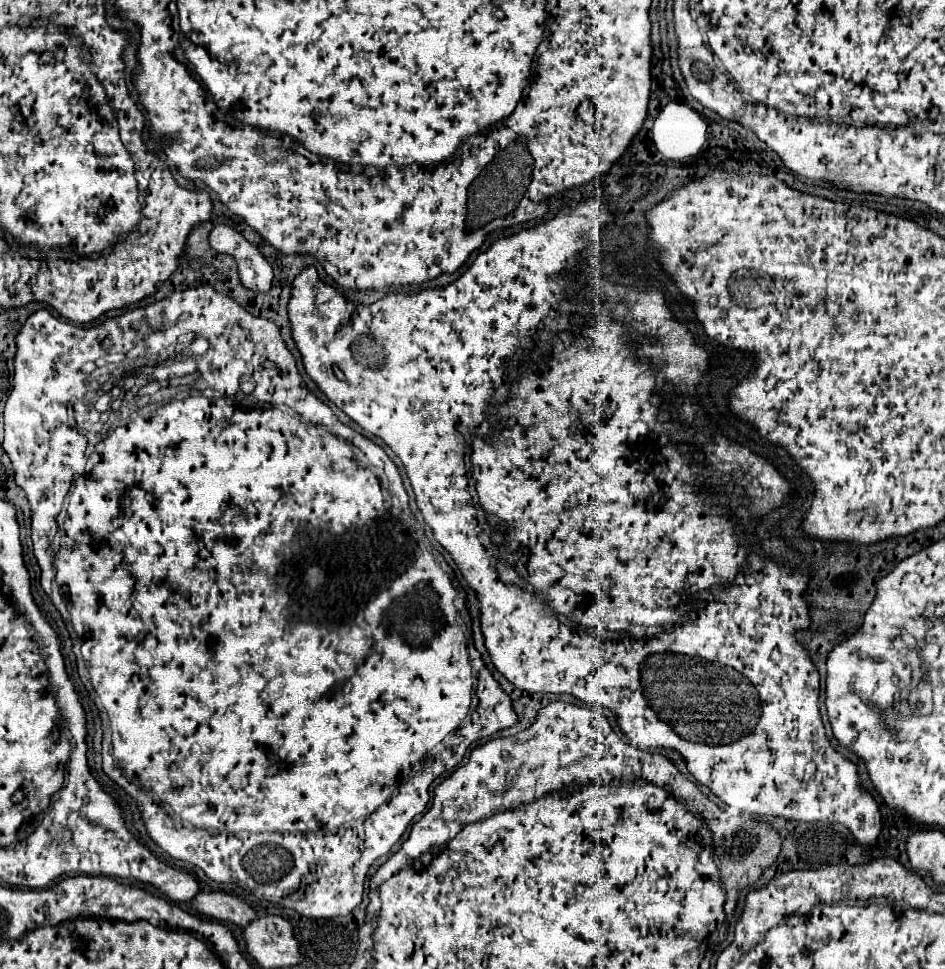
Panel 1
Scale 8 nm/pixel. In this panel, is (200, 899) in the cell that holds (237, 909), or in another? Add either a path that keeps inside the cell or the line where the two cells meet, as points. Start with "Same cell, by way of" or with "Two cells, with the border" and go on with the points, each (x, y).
Same cell, by way of (236, 906)

